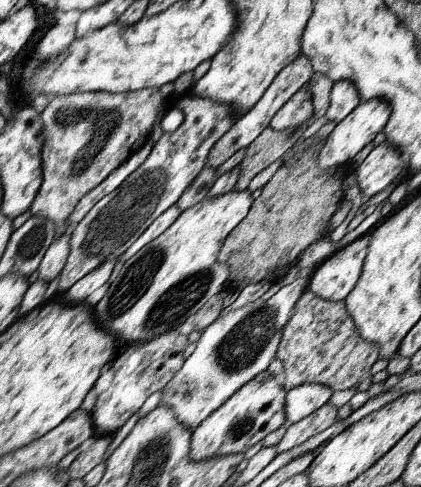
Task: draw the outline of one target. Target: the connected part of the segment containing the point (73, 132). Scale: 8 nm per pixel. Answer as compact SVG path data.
M142 89L133 93L85 92L51 98L51 102L48 106L46 106L45 110L40 113L45 130L45 141L41 148L43 181L34 202L31 204L30 210L32 215L40 215L41 217L46 217L48 220L55 222L55 240L62 233L67 232L67 220L73 213L78 201L80 201L84 195L90 194L98 186L98 184L100 184L113 170L116 170L116 168L118 168L118 166L120 166L124 161L127 161L132 154L134 154L148 140L148 138L150 138L152 128L154 128L153 123L155 117L164 103L170 102L161 96L159 89Z

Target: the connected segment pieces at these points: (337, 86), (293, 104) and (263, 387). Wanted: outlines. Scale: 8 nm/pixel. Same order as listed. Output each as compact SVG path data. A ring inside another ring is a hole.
M340 79L333 84L329 101L330 106L325 116L340 122L360 104L361 96L352 81Z
M306 84L282 105L269 126L277 131L297 127L303 125L313 114L311 90Z
M256 377L250 379L193 430L190 458L198 462L210 457L245 453L256 442L286 424L286 393L284 387L278 385L272 377L265 380L258 380Z

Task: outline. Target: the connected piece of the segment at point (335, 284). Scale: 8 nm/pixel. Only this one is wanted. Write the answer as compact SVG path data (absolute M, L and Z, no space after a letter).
M364 233L320 262L307 288L324 300L344 301L360 278L371 235Z

